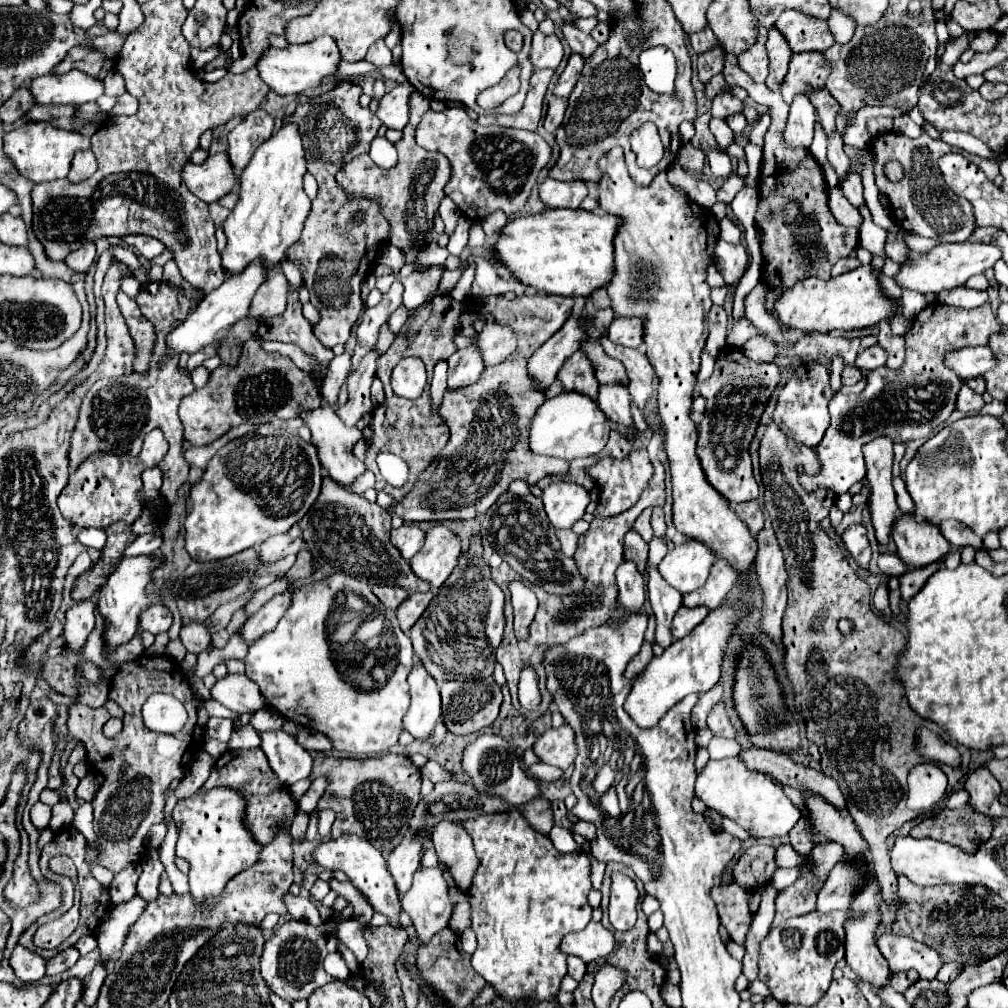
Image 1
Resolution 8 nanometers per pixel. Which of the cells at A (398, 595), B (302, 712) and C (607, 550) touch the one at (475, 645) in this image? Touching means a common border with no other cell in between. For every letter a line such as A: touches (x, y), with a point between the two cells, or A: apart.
A: apart
B: touches (413, 648)
C: touches (503, 612)

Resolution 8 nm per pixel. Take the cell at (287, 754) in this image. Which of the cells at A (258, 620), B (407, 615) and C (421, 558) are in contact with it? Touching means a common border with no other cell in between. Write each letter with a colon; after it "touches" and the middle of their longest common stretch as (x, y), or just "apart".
A: apart
B: apart
C: apart

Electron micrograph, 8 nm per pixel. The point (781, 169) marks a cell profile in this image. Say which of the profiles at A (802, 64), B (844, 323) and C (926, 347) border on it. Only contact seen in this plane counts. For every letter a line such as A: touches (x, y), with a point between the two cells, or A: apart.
A: touches (783, 98)
B: touches (795, 284)
C: apart

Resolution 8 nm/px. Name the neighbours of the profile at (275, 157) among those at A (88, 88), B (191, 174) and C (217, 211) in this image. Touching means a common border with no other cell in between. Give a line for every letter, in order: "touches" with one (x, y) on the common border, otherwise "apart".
A: apart
B: touches (239, 180)
C: touches (226, 217)

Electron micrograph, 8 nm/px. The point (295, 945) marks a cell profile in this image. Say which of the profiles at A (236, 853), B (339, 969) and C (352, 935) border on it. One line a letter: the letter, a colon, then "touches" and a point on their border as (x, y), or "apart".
A: apart
B: touches (325, 969)
C: touches (339, 926)

